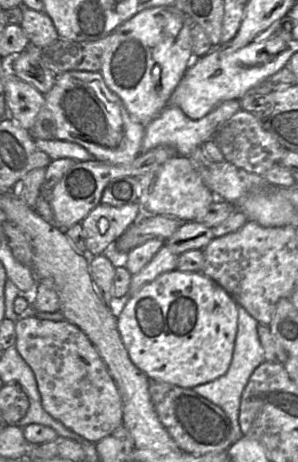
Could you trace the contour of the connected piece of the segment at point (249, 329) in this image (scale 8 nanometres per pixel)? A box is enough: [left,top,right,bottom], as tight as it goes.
[193,304,265,443]

